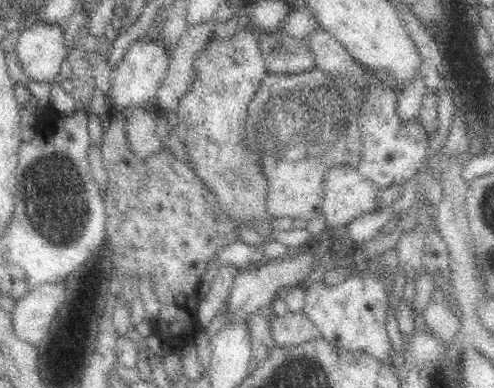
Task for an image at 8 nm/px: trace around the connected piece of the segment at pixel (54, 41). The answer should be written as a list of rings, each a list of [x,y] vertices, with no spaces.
[[[40,22],[21,31],[16,48],[16,54],[22,68],[30,80],[40,83],[57,83],[61,80],[60,65],[67,59],[65,26]]]

